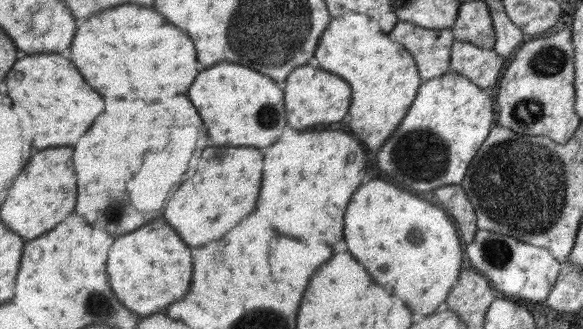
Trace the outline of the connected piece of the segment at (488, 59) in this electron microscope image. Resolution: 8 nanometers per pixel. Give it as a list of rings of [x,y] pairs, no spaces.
[[[453,40],[448,71],[468,78],[483,90],[490,90],[500,79],[507,59],[493,49],[482,49],[466,41]]]

